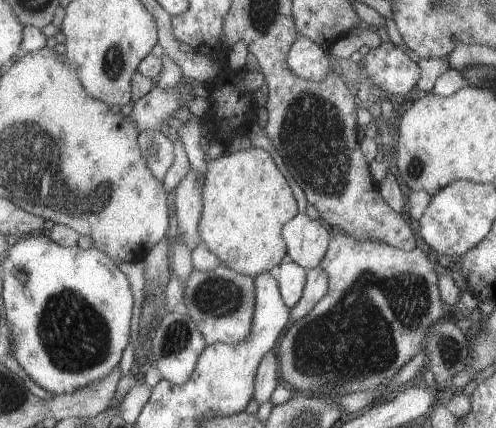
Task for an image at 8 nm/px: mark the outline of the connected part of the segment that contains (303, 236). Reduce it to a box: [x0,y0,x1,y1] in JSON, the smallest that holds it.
[282,213,332,268]

